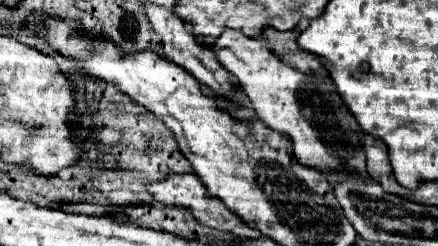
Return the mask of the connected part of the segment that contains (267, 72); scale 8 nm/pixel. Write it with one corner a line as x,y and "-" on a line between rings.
226,29
212,49
220,65
244,87
252,109
258,113
256,117
270,129
278,129
292,139
294,155
302,165
318,171
340,169
340,165
344,165
344,169
356,169
360,175
368,175
362,149
364,139
346,107
342,107
342,99
332,83
294,71
284,65
264,41
246,37
238,29

